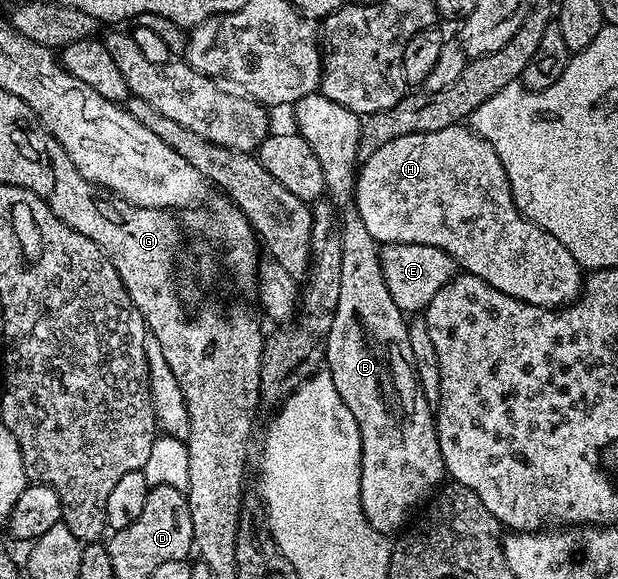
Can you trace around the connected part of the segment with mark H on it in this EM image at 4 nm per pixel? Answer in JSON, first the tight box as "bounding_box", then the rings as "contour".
{"bounding_box":[355,125,584,309],"contour":[[[456,125],[433,133],[409,133],[405,137],[397,137],[393,141],[381,145],[377,149],[377,153],[373,153],[373,157],[362,160],[361,166],[358,168],[355,204],[361,213],[361,221],[365,221],[365,229],[380,245],[389,243],[433,245],[437,249],[449,253],[449,257],[455,260],[456,264],[466,274],[481,277],[481,281],[493,285],[493,289],[497,289],[514,299],[525,301],[529,305],[558,309],[567,306],[568,303],[574,303],[579,297],[584,281],[579,262],[575,260],[573,253],[569,253],[569,249],[565,249],[565,245],[561,245],[561,241],[557,241],[557,237],[553,237],[545,229],[541,229],[536,223],[529,221],[519,212],[513,201],[513,193],[509,189],[505,165],[501,165],[501,159],[497,157],[493,147],[481,136],[475,134],[470,126]]]}

